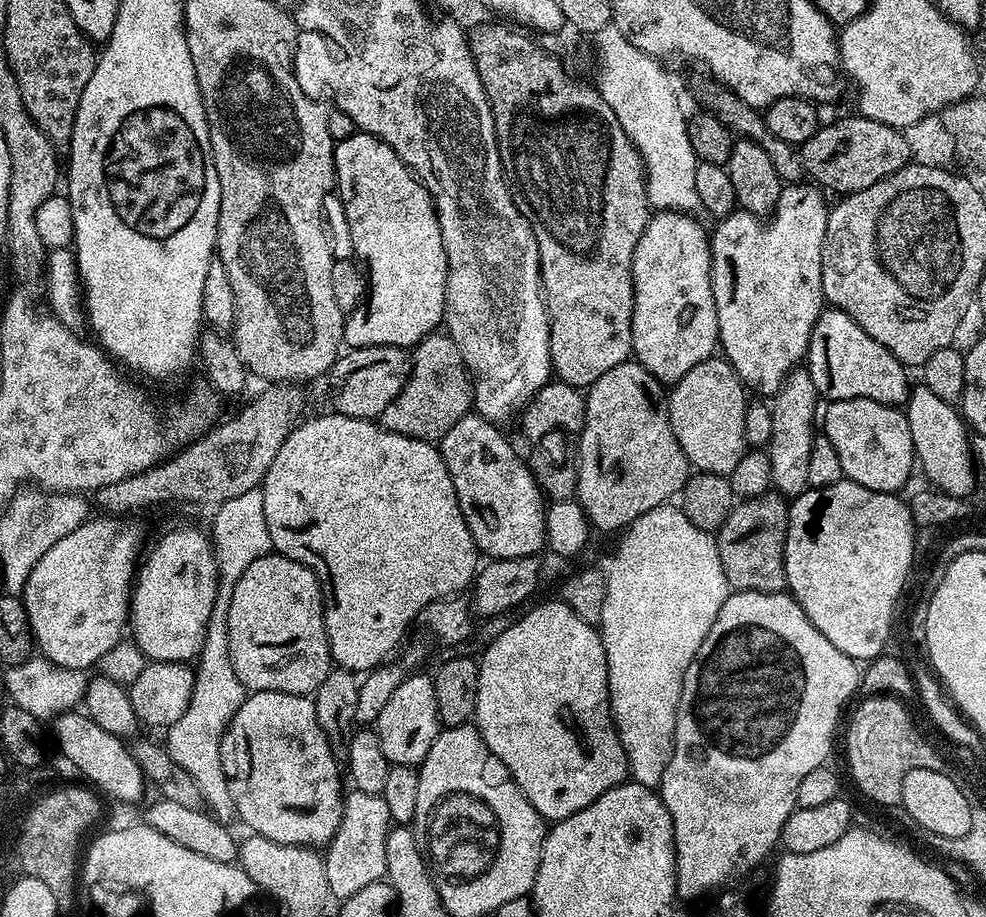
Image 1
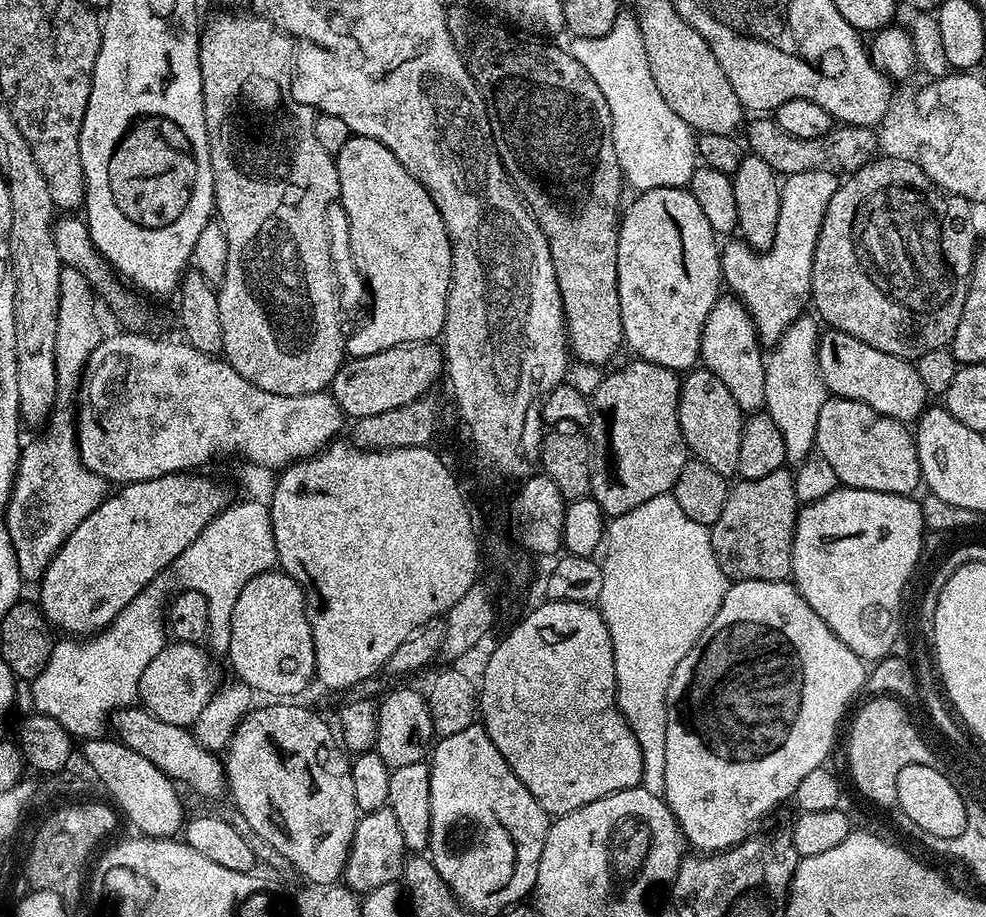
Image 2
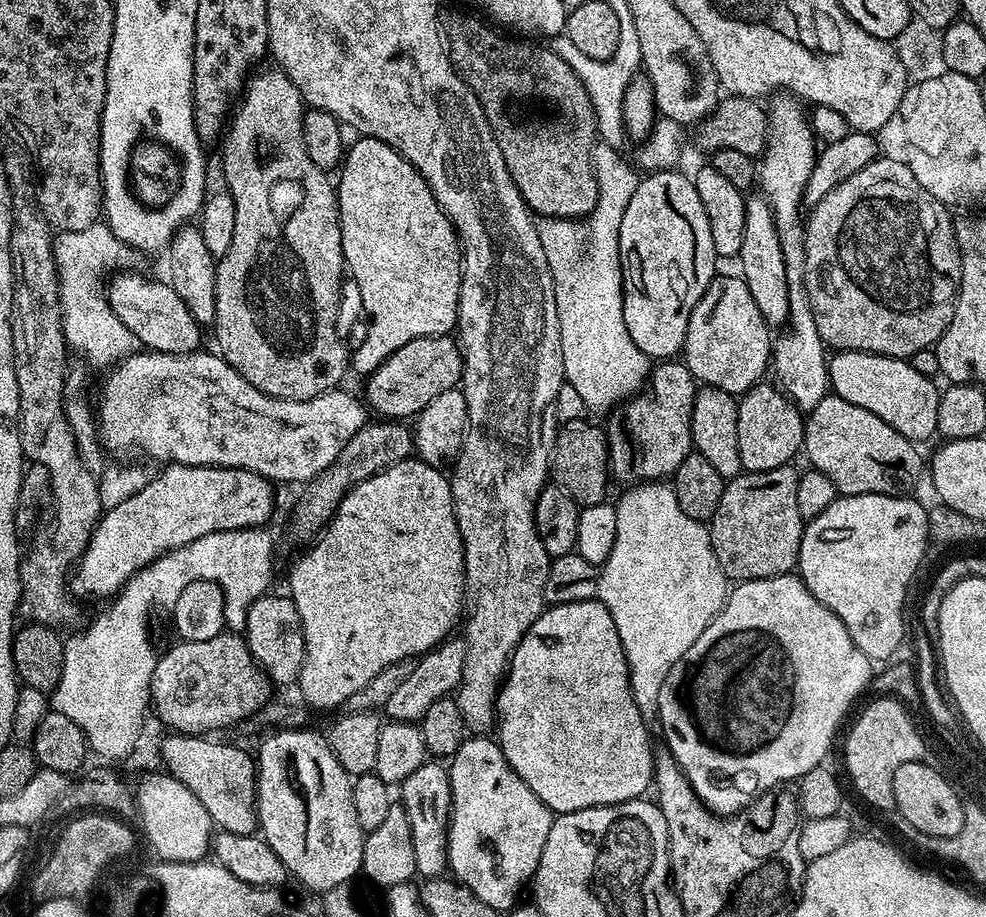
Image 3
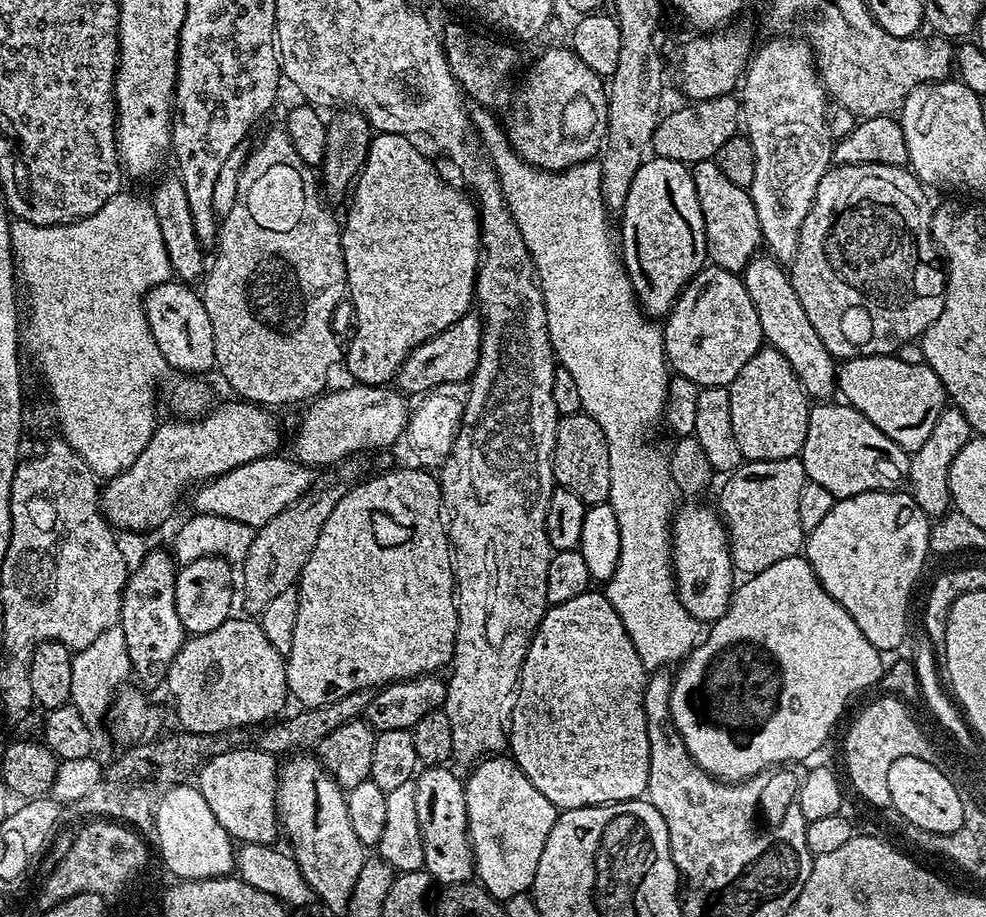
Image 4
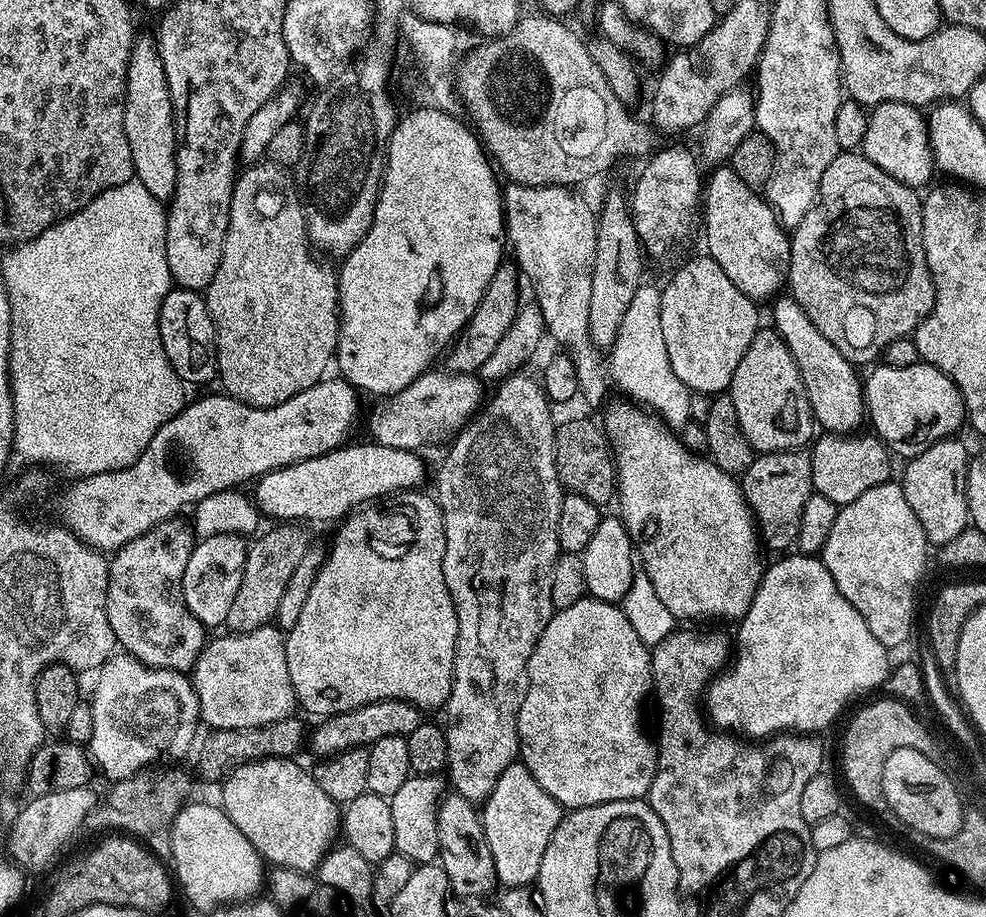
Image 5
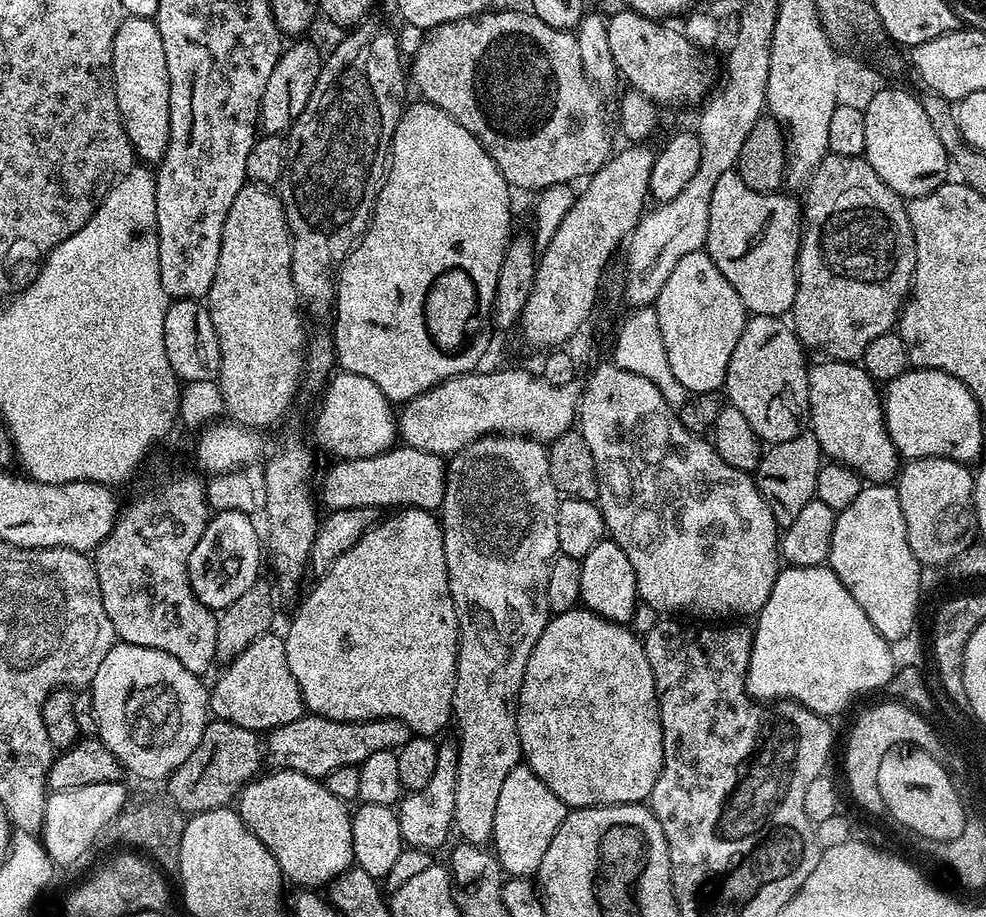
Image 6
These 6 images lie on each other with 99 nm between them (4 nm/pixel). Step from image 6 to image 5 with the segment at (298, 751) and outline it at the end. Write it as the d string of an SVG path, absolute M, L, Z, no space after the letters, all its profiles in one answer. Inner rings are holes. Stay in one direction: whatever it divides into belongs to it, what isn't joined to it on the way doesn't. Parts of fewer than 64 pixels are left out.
M379 700L366 706L358 706L354 710L340 712L319 721L316 729L310 732L310 748L316 758L333 756L342 750L362 748L378 742L378 738L407 738L422 723L421 709L406 700Z

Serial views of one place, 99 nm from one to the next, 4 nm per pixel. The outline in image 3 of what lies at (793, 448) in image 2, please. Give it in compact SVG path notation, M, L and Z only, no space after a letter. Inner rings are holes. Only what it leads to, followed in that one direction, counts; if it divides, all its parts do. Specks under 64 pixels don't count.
M792 290L788 294L788 323L780 336L776 336L773 341L772 355L770 357L770 366L774 370L773 379L779 386L780 390L788 397L788 399L802 412L812 411L814 406L821 401L821 398L829 393L830 385L828 383L828 366L826 353L826 345L818 334L818 328L815 325L814 314L810 308L810 296L805 290Z

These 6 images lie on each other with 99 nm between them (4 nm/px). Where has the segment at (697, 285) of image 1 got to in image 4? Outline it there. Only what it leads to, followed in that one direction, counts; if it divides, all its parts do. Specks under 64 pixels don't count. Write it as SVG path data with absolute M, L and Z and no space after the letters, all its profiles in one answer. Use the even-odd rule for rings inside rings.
M655 155L645 159L638 174L634 174L634 182L630 182L622 219L624 221L620 224L620 232L618 228L618 240L622 245L622 267L628 274L636 299L649 317L667 317L676 305L680 291L709 263L702 206L698 206L691 167L680 161Z

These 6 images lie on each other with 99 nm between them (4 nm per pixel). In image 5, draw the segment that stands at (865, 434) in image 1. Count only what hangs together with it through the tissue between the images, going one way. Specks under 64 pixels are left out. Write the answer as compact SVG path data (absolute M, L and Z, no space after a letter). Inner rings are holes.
M820 434L810 444L813 489L837 506L854 502L854 498L866 494L866 490L874 490L874 486L882 486L893 479L893 457L883 440L875 434L860 435Z

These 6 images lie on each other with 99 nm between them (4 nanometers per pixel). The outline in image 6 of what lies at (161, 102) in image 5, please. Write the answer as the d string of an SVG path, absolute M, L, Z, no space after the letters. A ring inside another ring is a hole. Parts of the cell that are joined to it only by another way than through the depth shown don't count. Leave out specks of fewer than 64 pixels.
M125 15L124 21L118 26L118 34L114 34L114 46L112 47L112 81L116 91L118 102L118 114L122 118L122 126L126 130L126 138L132 143L132 151L137 161L148 166L159 165L160 159L166 154L166 146L170 142L170 70L166 70L166 49L162 47L162 34L158 34L158 26L155 19L142 16Z

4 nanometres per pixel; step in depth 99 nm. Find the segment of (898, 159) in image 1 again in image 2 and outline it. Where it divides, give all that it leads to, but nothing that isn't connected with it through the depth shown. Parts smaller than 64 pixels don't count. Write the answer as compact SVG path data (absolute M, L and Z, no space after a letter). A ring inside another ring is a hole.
M758 116L753 120L755 121L752 124L750 122L747 125L750 140L748 144L750 148L752 146L751 151L782 176L810 169L826 169L835 172L846 170L845 173L850 174L869 163L878 150L875 131L866 127L839 125L833 127L822 138L796 139L778 127L775 119L771 117Z

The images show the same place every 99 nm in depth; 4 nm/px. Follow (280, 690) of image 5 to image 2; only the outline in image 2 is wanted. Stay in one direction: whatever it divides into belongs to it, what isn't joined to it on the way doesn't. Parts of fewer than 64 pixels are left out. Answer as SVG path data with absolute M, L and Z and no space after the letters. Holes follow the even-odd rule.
M196 642L165 643L158 658L154 658L154 662L142 670L138 700L150 714L154 714L154 718L188 728L195 725L196 719L210 702L212 693L218 688L216 668L212 665L213 657L200 647Z

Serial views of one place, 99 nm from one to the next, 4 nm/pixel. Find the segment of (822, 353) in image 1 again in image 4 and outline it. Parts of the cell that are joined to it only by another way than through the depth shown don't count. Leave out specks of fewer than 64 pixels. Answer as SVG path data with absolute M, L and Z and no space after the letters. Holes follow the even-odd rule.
M895 354L855 356L852 360L843 361L838 368L838 392L839 395L844 395L841 397L853 408L866 414L866 418L870 418L870 422L874 422L874 426L878 426L878 430L886 434L886 438L898 442L898 446L902 446L910 454L917 452L922 442L930 438L930 430L934 430L934 422L938 422L946 407L946 393L938 374L934 374L934 370L930 370L925 363L910 366L907 362L898 359Z

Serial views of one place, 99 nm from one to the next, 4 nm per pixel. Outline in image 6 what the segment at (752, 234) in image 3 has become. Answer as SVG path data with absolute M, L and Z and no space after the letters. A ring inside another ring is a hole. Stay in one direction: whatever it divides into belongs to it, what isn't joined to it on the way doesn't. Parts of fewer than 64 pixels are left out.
M827 358L819 362L808 370L808 416L821 453L829 461L845 464L868 484L895 481L902 460L884 425L882 392L877 381L856 362Z

